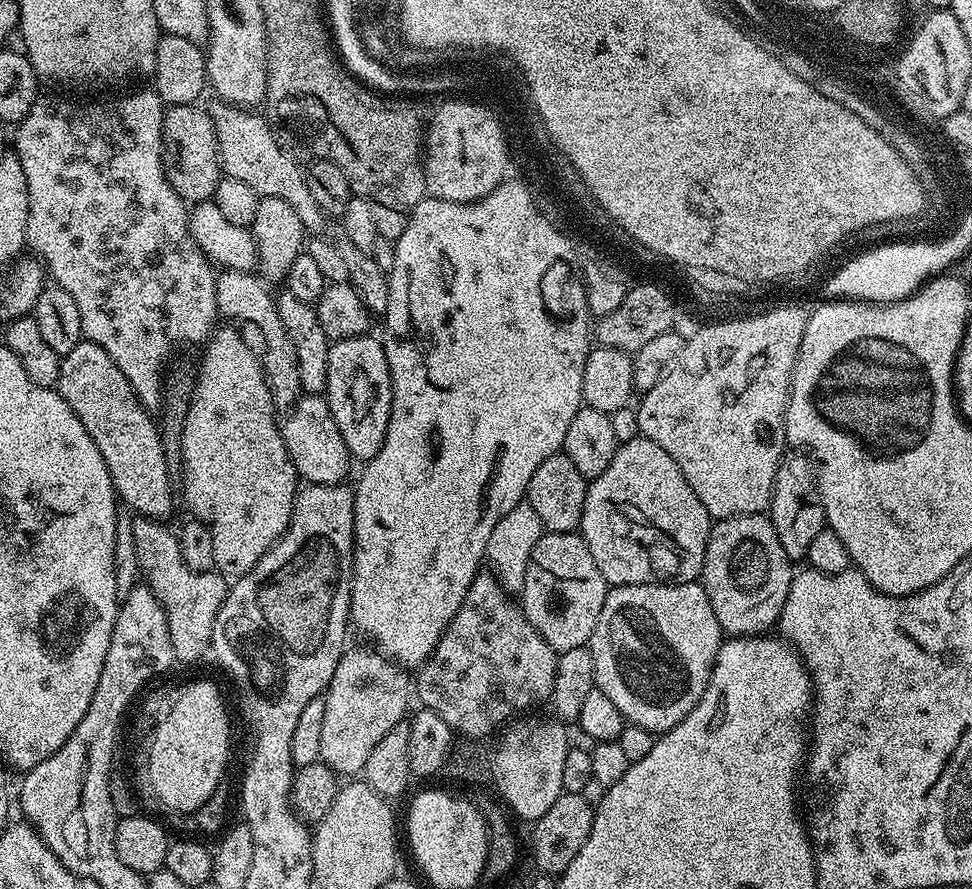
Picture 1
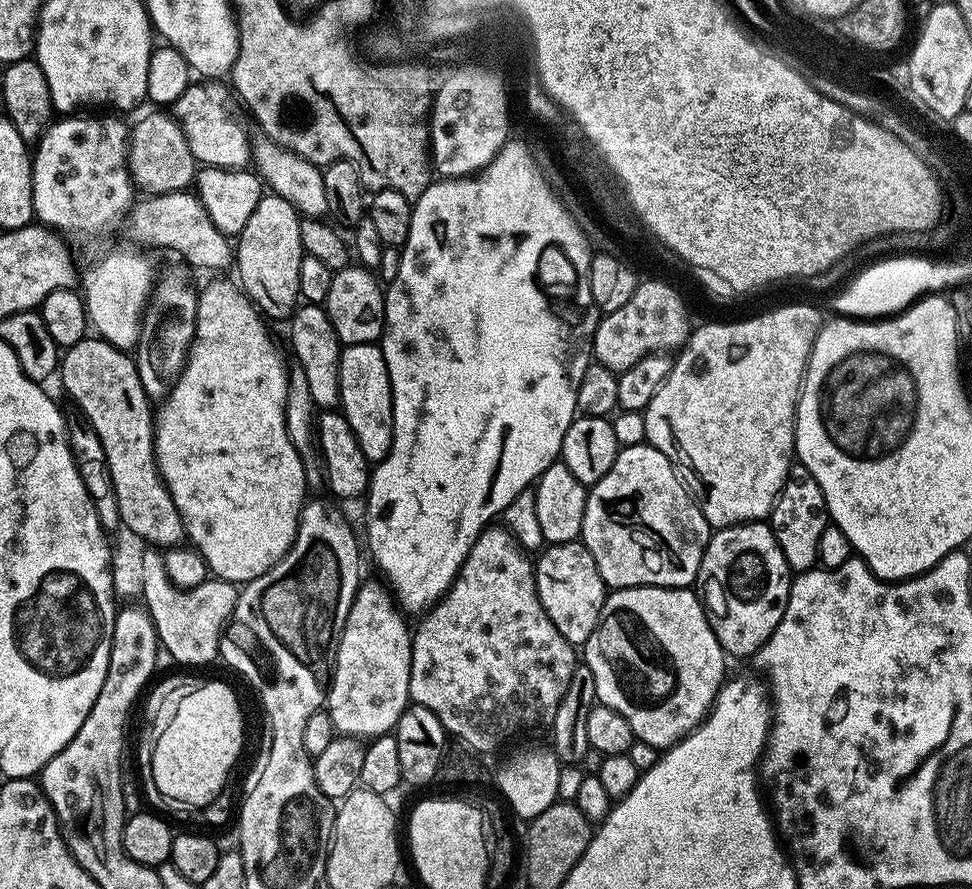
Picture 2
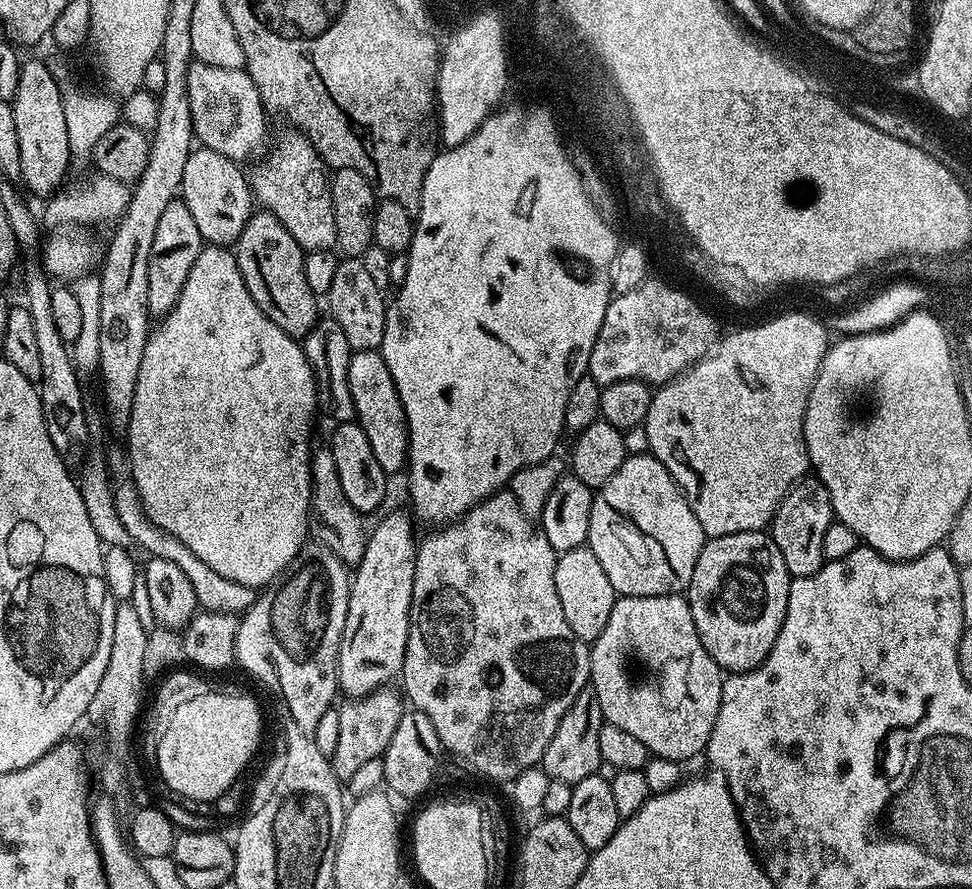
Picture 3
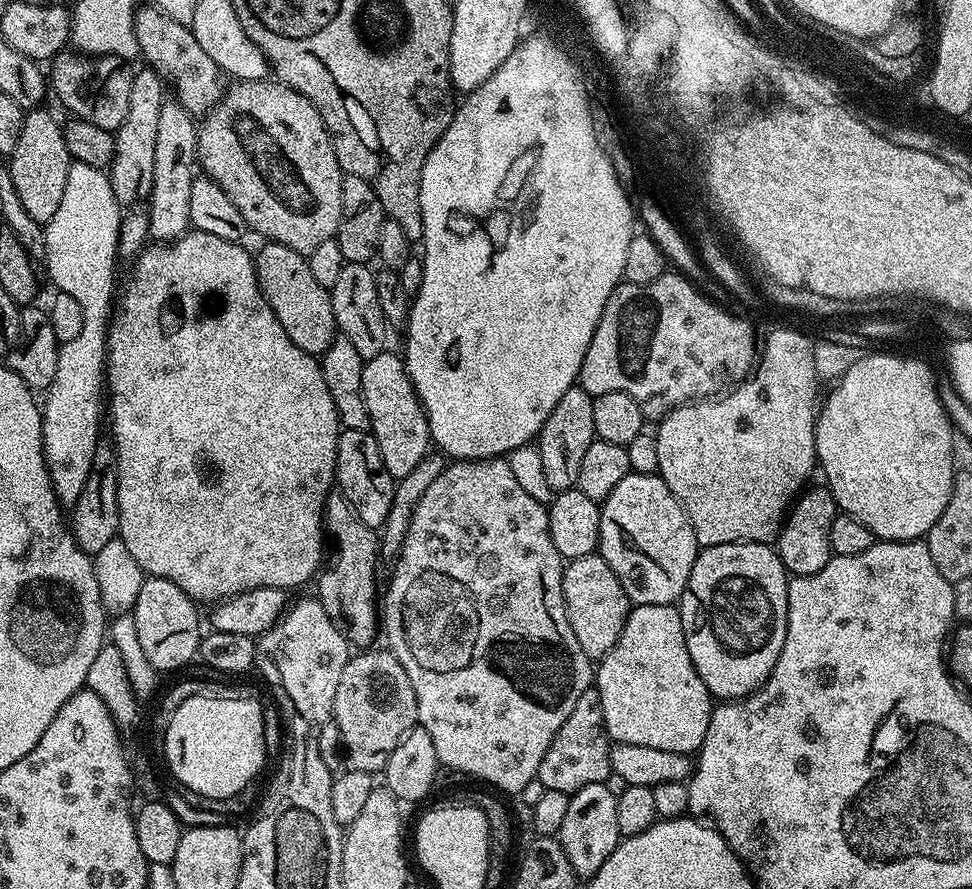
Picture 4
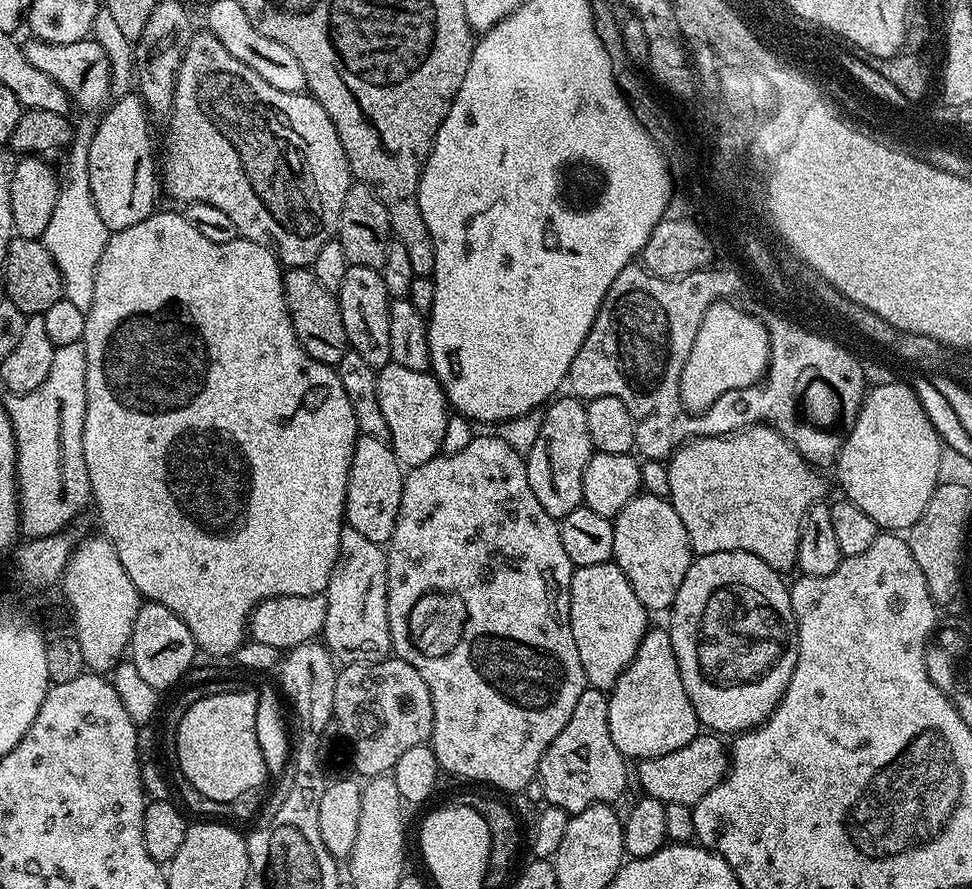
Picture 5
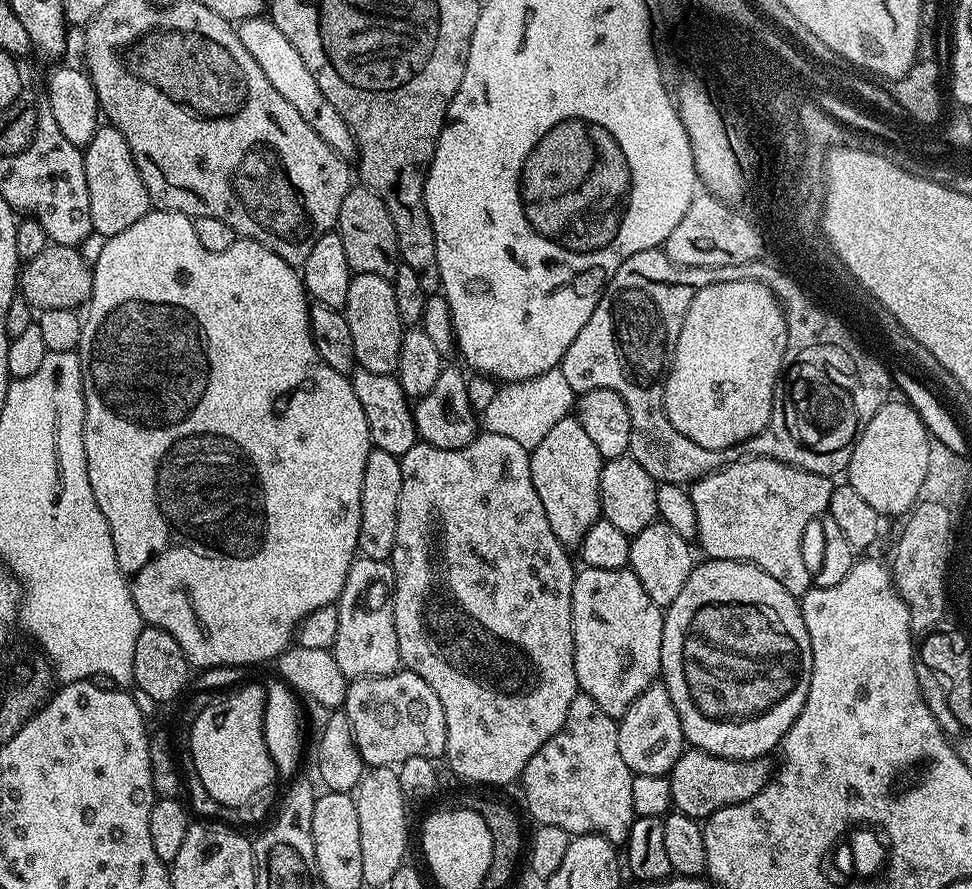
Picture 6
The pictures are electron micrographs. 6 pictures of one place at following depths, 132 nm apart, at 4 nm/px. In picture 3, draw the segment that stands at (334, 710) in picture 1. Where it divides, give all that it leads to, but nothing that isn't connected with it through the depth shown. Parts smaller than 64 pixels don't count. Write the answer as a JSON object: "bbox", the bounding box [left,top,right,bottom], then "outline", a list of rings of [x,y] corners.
{"bbox":[338,511,418,697],"outline":[[[407,511],[388,512],[376,524],[376,529],[368,532],[366,550],[360,563],[355,565],[350,576],[346,626],[340,635],[338,654],[338,688],[345,697],[365,696],[374,690],[393,683],[392,679],[401,675],[406,654],[406,638],[410,630],[410,602],[414,594],[414,570],[416,569],[416,549],[418,535],[412,529],[414,520]]]}

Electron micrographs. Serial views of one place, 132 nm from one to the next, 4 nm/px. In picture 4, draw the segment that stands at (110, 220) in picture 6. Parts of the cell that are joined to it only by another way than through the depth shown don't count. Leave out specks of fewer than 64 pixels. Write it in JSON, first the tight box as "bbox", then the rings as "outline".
{"bbox":[110,67,166,206],"outline":[[[141,67],[141,72],[137,71],[132,77],[130,86],[130,110],[126,112],[126,122],[116,129],[116,149],[112,151],[112,163],[110,165],[110,175],[112,177],[112,189],[114,198],[121,206],[136,206],[139,202],[147,201],[148,191],[152,189],[152,179],[154,178],[154,145],[158,138],[158,114],[162,112],[162,106],[166,99],[166,84],[162,77],[150,67]]]}

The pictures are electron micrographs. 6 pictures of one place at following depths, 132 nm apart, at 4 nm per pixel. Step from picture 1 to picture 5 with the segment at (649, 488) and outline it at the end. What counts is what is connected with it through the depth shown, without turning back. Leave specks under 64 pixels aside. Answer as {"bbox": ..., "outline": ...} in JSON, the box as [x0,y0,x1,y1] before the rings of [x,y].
{"bbox":[612,495,694,614],"outline":[[[638,495],[614,517],[612,529],[614,530],[612,560],[620,567],[622,574],[626,574],[630,586],[634,586],[638,602],[642,602],[642,606],[646,606],[652,614],[662,611],[663,608],[664,611],[671,609],[678,594],[678,586],[682,586],[682,578],[686,578],[686,570],[694,559],[686,526],[682,526],[682,518],[678,518],[672,501],[663,496]]]}

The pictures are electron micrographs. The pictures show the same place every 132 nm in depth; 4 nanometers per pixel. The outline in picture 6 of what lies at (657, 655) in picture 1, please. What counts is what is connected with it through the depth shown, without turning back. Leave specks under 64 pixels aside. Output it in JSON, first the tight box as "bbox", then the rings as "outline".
{"bbox":[618,682,685,777],"outline":[[[657,682],[642,690],[642,694],[638,694],[634,702],[630,702],[626,714],[618,720],[618,751],[626,761],[626,766],[630,766],[635,775],[667,777],[685,750],[682,722],[663,683]]]}

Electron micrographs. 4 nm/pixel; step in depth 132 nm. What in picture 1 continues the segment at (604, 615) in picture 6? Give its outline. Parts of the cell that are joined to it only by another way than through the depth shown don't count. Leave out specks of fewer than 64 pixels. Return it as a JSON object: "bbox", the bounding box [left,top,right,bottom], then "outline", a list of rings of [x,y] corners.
{"bbox":[518,531,609,654],"outline":[[[545,531],[530,554],[524,589],[518,593],[518,600],[530,626],[559,654],[587,645],[594,622],[598,622],[598,614],[602,614],[602,602],[606,602],[609,587],[579,531]]]}

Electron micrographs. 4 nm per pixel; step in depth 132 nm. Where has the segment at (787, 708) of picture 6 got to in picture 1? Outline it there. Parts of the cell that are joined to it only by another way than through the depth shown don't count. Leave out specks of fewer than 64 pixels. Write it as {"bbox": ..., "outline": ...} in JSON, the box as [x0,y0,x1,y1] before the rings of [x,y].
{"bbox":[702,515,793,637],"outline":[[[767,515],[726,516],[709,527],[702,583],[706,598],[710,598],[710,606],[714,606],[714,618],[718,618],[721,633],[729,637],[759,636],[775,629],[784,609],[786,594],[790,594],[793,575],[793,561],[788,559],[786,550],[782,550],[782,542],[778,542],[778,534]]]}

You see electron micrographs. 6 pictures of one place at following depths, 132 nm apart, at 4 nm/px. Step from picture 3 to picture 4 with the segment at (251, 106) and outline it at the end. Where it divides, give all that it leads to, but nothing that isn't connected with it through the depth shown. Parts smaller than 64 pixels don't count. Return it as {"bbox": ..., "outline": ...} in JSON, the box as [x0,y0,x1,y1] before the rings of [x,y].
{"bbox":[134,6,222,118],"outline":[[[141,6],[136,10],[134,34],[138,38],[143,63],[167,81],[171,91],[172,88],[176,91],[173,92],[175,99],[188,111],[188,115],[200,118],[207,114],[222,95],[222,73],[214,58],[207,56],[206,50],[198,46],[198,38],[194,38],[191,27],[170,18],[160,8]]]}

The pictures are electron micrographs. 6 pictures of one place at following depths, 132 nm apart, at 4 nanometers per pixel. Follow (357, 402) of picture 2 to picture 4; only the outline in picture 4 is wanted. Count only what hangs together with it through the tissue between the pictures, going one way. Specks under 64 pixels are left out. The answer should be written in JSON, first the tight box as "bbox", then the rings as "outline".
{"bbox":[362,350,432,480],"outline":[[[385,350],[374,358],[364,361],[362,370],[362,398],[366,402],[366,414],[370,414],[370,431],[378,442],[382,462],[390,470],[393,480],[406,478],[418,462],[430,450],[432,435],[428,429],[428,419],[424,407],[420,405],[418,394],[404,369],[403,359],[392,350]]]}

